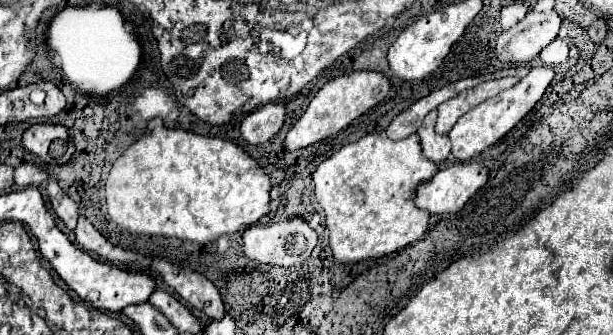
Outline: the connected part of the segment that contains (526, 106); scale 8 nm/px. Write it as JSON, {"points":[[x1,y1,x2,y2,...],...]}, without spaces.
{"points":[[545,66,531,68,531,72,527,76,523,76,513,88,507,88,505,92,499,92,497,96,481,102,479,106,475,106,467,114,463,114,449,132,453,156,459,162,469,162,477,154,481,154,485,148,497,144,537,104,537,100,545,94,551,78,553,78,551,68,545,68]]}

